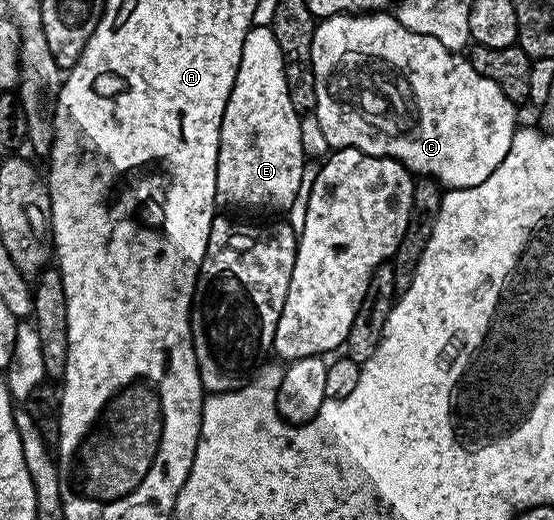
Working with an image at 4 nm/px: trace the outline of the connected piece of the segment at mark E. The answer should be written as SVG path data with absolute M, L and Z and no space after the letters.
M252 26L241 48L241 64L237 68L237 80L233 80L233 92L229 92L229 104L225 104L225 116L221 120L219 155L217 156L217 192L215 201L223 206L264 206L267 210L287 210L295 202L299 189L304 189L303 162L305 155L301 144L301 115L289 100L289 84L285 80L285 64L281 56L281 44L270 26Z

